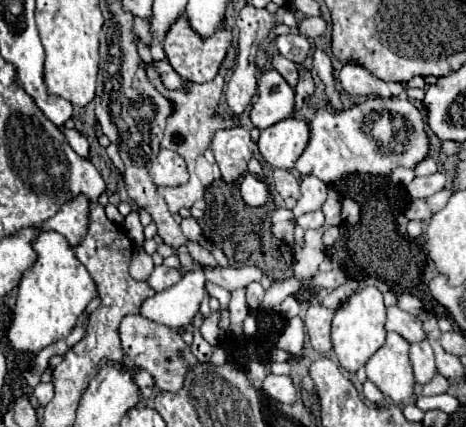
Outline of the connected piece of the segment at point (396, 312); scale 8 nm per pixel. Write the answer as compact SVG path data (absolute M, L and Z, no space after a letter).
M388 307L388 321L386 321L386 331L396 331L400 333L408 343L414 341L424 341L426 331L422 329L422 323L412 317L410 313L398 309L398 307Z

